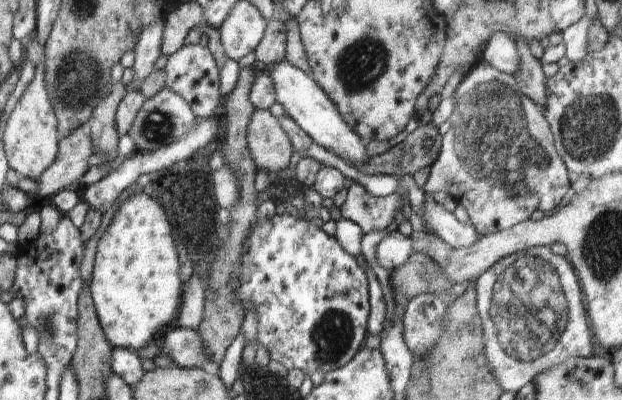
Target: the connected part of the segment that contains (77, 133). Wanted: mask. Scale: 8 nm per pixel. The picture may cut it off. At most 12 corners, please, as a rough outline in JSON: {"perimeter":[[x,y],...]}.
{"perimeter":[[86,126],[61,139],[35,180],[35,203],[79,185],[93,144]]}

